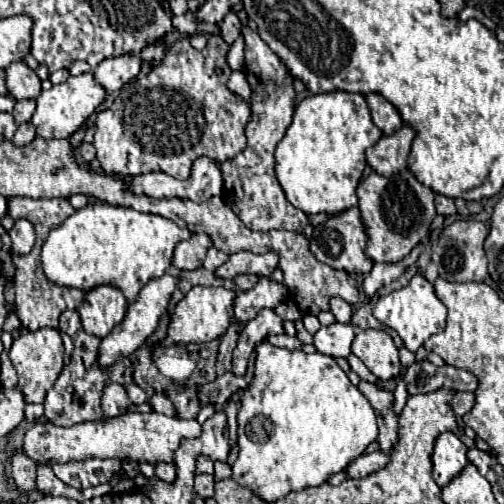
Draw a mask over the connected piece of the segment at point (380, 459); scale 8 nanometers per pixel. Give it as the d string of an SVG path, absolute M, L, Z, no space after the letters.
M375 451L369 455L361 455L357 457L349 467L347 467L347 477L357 479L357 477L367 477L379 469L383 469L389 463L389 455Z

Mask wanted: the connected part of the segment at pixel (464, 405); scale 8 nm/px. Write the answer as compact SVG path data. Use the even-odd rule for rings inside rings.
M457 393L451 401L451 407L455 411L457 417L463 417L465 413L469 413L475 405L475 395L473 393Z

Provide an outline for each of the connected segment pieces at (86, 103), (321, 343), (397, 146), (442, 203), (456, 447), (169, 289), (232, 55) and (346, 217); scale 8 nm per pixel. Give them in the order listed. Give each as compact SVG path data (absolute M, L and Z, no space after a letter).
M83 73L79 77L69 77L65 83L53 85L49 91L41 91L41 95L35 99L37 109L31 117L31 123L37 131L37 137L43 139L67 139L73 131L77 131L89 115L97 111L97 107L105 101L105 91L91 79L91 73Z
M333 323L329 327L321 327L313 335L313 345L319 353L329 357L343 357L347 359L351 355L351 341L355 337L355 331L351 325Z
M403 125L395 135L381 137L371 149L367 149L367 163L379 175L395 175L407 169L407 157L415 131Z
M435 195L435 207L437 207L437 213L441 213L445 217L457 213L453 199L451 197L445 197L445 195Z
M451 431L441 433L435 441L433 451L433 479L439 487L451 483L467 467L467 447Z
M163 275L157 279L151 279L137 295L137 301L129 305L125 319L107 335L101 339L101 347L99 347L99 365L101 367L109 367L117 361L119 355L131 355L135 349L139 349L149 335L153 335L153 331L157 329L157 323L161 319L161 315L167 311L169 307L169 299L173 295L173 291L179 285L179 277L177 275Z
M235 41L229 49L227 63L233 71L243 71L243 41Z
M351 207L343 213L333 215L327 223L321 223L313 227L313 235L309 239L311 253L325 265L333 269L343 269L347 273L369 273L373 263L365 257L365 245L367 245L367 233L363 231L363 221L359 219L359 209Z

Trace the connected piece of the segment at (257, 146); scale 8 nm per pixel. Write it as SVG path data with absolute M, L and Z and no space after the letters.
M243 27L241 35L245 37L245 75L253 89L251 99L251 111L253 117L245 127L247 133L247 147L229 161L221 163L221 175L223 175L223 201L231 207L231 211L243 221L245 227L251 231L271 231L271 229L289 229L295 233L303 233L305 225L309 223L307 215L293 207L277 177L275 177L275 147L279 139L283 139L291 115L293 115L293 79L287 75L287 67L279 63L279 57L259 39L259 35L251 27Z

